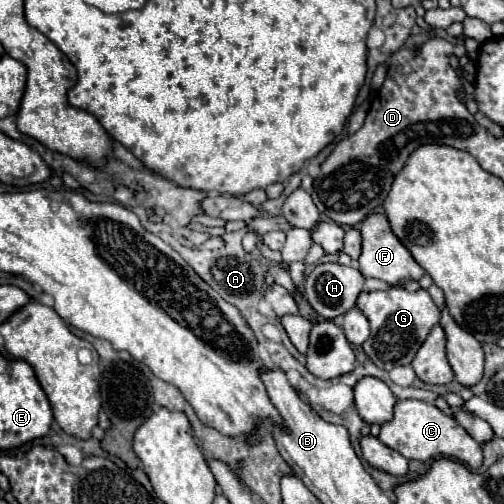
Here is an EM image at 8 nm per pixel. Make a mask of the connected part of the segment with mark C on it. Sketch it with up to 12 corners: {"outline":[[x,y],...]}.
{"outline":[[405,399],[379,441],[405,459],[477,469],[481,445],[435,405]]}

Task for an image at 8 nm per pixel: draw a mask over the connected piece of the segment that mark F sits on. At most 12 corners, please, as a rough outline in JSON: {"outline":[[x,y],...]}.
{"outline":[[385,213],[361,223],[359,271],[389,285],[425,269],[393,235]]}

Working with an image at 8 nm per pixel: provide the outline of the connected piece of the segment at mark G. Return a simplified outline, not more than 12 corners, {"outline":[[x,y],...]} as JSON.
{"outline":[[425,289],[361,291],[363,351],[379,369],[409,365],[441,319]]}

